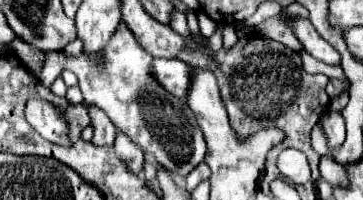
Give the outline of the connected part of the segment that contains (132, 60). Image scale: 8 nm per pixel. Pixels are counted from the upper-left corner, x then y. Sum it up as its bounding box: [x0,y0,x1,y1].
[42,24,204,178]

